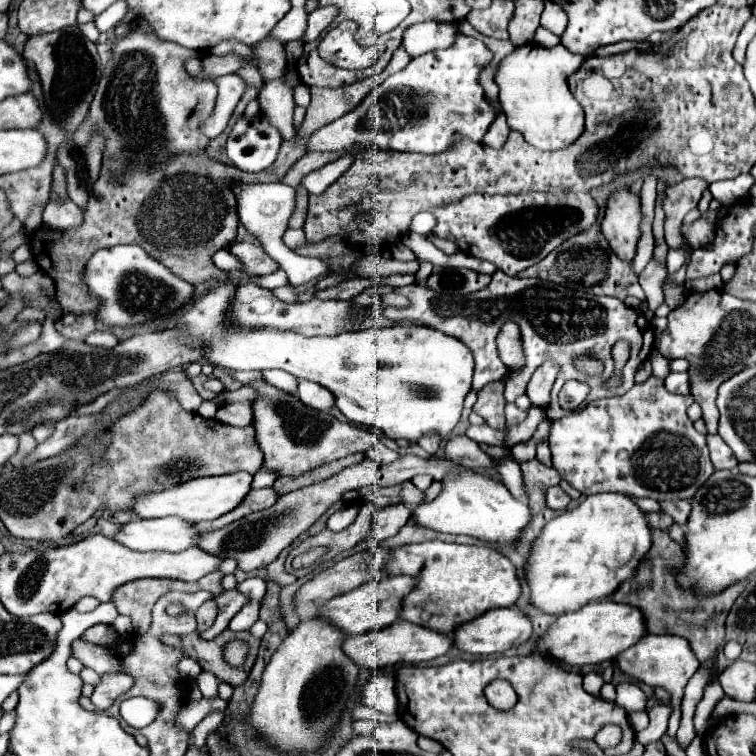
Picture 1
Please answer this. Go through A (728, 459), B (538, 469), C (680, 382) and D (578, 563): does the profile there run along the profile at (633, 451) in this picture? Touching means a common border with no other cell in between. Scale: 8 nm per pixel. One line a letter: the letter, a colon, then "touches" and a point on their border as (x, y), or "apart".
A: touches (708, 452)
B: touches (557, 470)
C: touches (672, 391)
D: touches (610, 491)

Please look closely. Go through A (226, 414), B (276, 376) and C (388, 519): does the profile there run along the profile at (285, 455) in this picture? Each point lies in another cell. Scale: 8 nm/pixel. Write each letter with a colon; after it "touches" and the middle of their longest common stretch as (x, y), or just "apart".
A: touches (252, 412)
B: touches (278, 388)
C: apart

